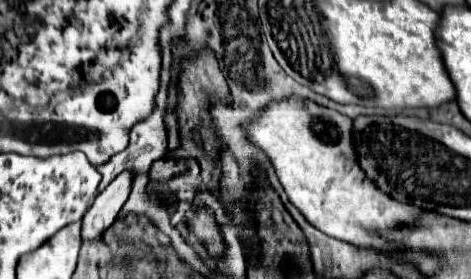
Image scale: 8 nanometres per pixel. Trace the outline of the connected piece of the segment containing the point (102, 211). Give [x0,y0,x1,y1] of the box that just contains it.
[81,170,135,238]

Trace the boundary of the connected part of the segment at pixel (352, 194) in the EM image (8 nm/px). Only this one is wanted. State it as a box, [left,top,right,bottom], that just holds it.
[245,98,425,250]

